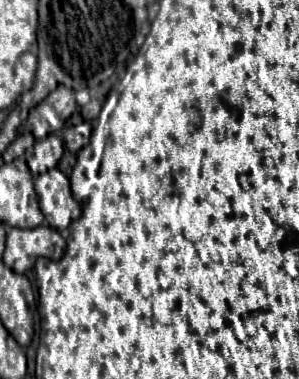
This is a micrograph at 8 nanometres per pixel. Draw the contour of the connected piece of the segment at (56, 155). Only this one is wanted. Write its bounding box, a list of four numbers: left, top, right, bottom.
[27,134,64,174]

